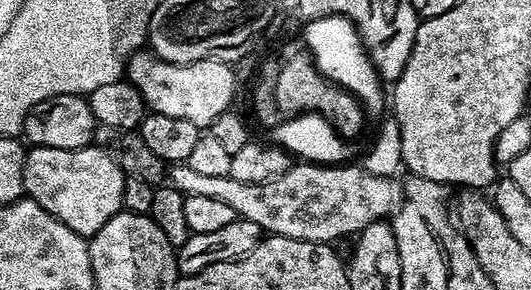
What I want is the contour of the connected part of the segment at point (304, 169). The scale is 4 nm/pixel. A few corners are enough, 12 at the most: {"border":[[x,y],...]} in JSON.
{"border":[[298,162],[263,184],[171,163],[169,187],[330,244],[393,217],[397,179]]}

